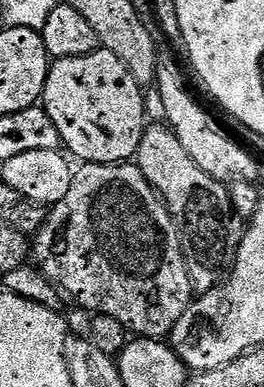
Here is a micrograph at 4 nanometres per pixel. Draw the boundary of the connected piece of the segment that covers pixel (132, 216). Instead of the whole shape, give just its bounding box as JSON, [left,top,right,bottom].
[30,162,194,338]

